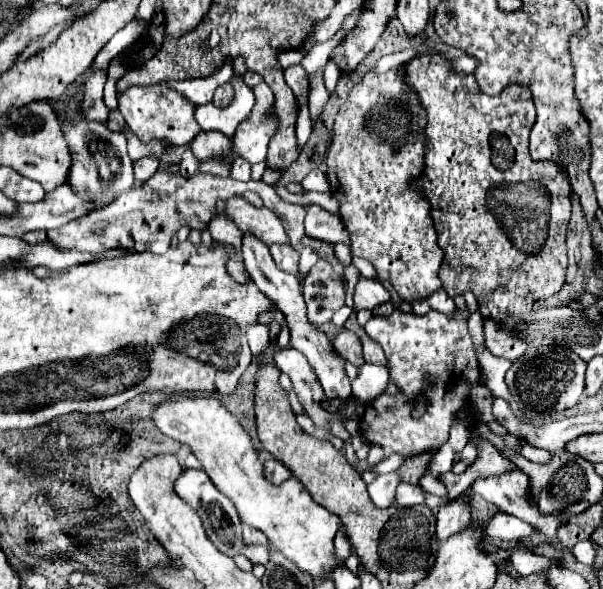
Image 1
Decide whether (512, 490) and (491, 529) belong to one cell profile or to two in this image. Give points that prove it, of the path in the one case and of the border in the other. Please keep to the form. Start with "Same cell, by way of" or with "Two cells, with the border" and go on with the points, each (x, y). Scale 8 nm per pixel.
Two cells, with the border (498, 511), (515, 515), (516, 517), (523, 519), (525, 522), (531, 523), (535, 528), (537, 528), (538, 533)

